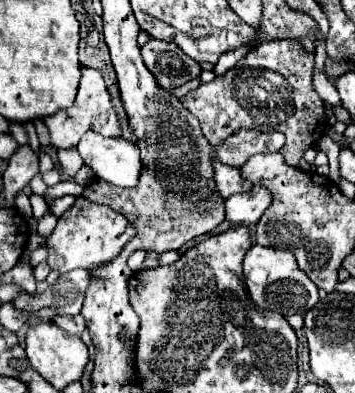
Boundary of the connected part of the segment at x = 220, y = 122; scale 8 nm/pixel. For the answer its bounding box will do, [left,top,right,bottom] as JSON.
[181,40,329,166]

